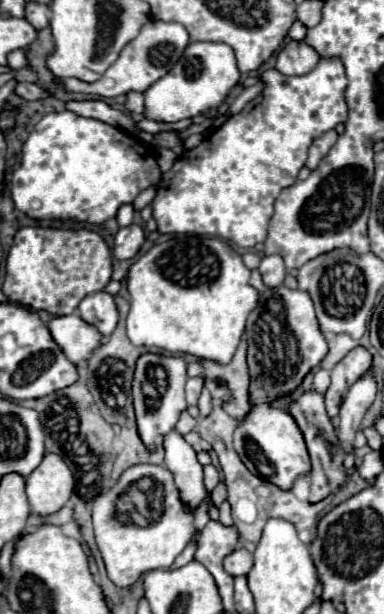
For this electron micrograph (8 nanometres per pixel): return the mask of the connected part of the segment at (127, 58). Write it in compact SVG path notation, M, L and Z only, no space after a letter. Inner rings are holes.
M150 20L142 26L140 34L120 52L118 60L104 72L104 76L96 82L82 82L78 78L62 78L66 90L70 92L84 92L84 94L96 94L100 98L114 98L120 94L126 94L130 90L144 92L150 84L154 84L158 78L162 78L170 68L180 60L182 52L190 44L190 36L182 24L176 22L162 22L162 20Z

